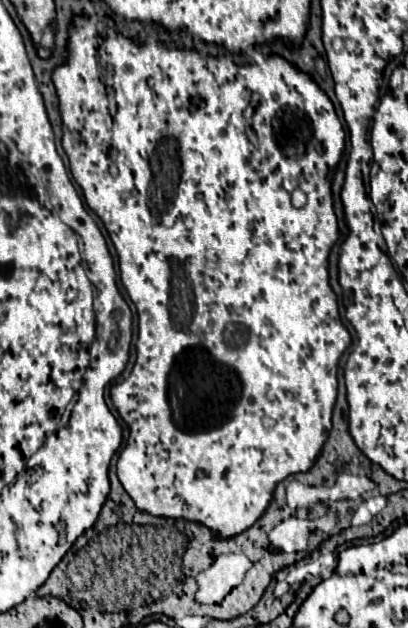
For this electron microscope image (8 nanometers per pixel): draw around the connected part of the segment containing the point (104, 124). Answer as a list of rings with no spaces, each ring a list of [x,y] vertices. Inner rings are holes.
[[[100,16],[74,18],[72,34],[68,38],[68,62],[54,70],[52,80],[60,98],[60,112],[64,122],[62,146],[68,154],[72,176],[80,184],[90,210],[94,210],[104,222],[108,236],[118,252],[122,284],[138,308],[136,366],[126,380],[110,388],[116,410],[130,426],[128,444],[118,456],[118,478],[140,510],[154,516],[196,520],[206,524],[218,536],[230,538],[250,528],[264,514],[278,482],[282,482],[288,474],[304,472],[314,464],[330,432],[330,416],[338,392],[338,358],[350,344],[350,334],[342,326],[338,316],[336,294],[328,284],[328,254],[340,236],[332,208],[330,178],[344,152],[344,128],[334,112],[330,98],[318,88],[318,84],[280,56],[268,56],[268,60],[260,64],[236,66],[232,60],[210,58],[192,50],[170,50],[160,44],[136,46],[132,40],[120,36],[118,32],[102,34],[102,20],[104,18]],[[106,66],[114,68],[112,76],[104,74]],[[254,94],[258,94],[260,100],[254,106],[252,120],[248,122],[244,118],[244,110],[252,104]],[[248,124],[258,136],[258,146],[252,144],[246,134]],[[110,148],[116,148],[116,160],[110,158]],[[112,164],[118,166],[116,178],[110,176]],[[296,188],[300,188],[308,196],[306,206],[302,208],[294,208],[290,204],[290,194]]]

